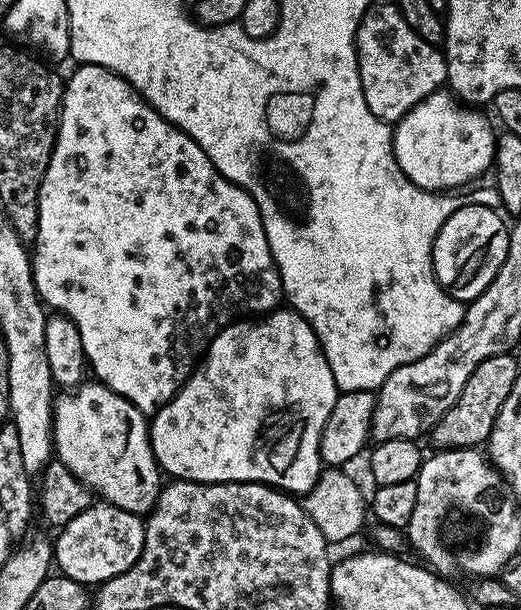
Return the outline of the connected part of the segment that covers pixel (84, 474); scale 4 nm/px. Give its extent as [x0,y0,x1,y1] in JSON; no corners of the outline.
[54,381,163,516]

